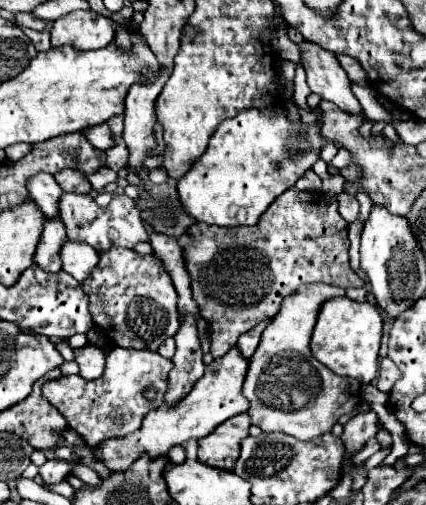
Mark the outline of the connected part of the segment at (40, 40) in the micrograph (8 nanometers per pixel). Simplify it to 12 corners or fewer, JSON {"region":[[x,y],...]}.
{"region":[[27,29],[37,51],[49,51],[49,29],[41,33]]}

